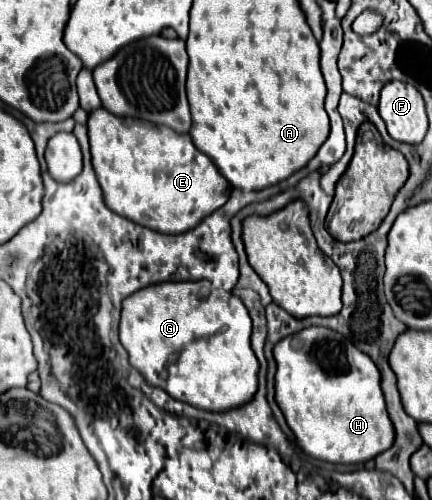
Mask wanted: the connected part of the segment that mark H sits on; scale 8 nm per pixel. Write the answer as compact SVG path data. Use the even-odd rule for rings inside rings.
M311 326L273 348L277 360L275 400L301 450L333 464L373 460L393 446L395 432L383 404L379 368L335 330ZM305 352L311 366L305 366Z

